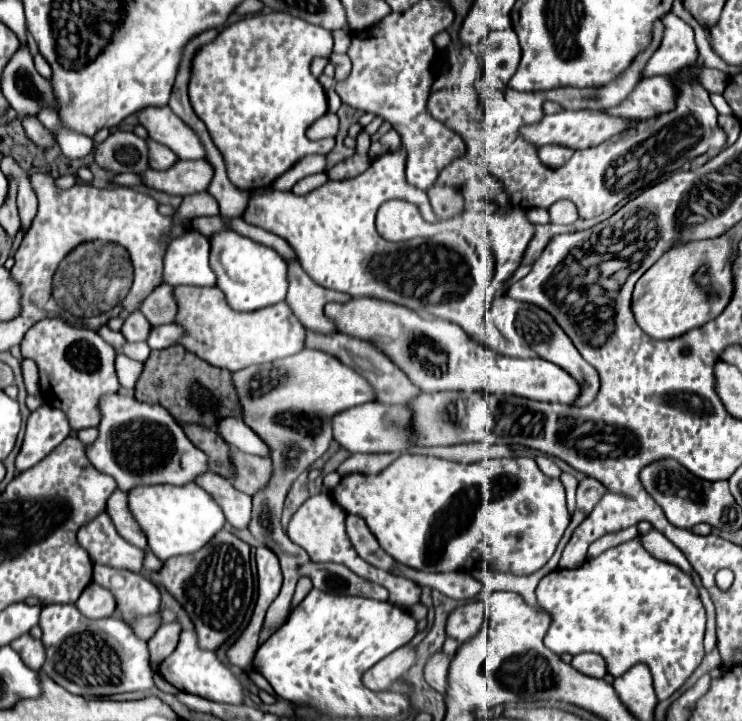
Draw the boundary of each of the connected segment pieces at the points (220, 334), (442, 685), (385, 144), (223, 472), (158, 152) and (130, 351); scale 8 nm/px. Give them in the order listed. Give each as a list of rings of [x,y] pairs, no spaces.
[[[176,286],[174,298],[178,304],[174,322],[184,326],[184,340],[180,344],[212,366],[236,372],[250,364],[292,356],[304,348],[306,330],[286,302],[254,312],[236,312],[226,304],[222,290],[216,286]]]
[[[442,650],[432,654],[424,666],[424,680],[436,692],[446,692],[446,674],[448,674],[450,656]]]
[[[390,130],[386,132],[382,138],[380,138],[380,144],[384,148],[384,152],[390,152],[390,150],[398,150],[400,148],[400,134],[396,130]]]
[[[182,424],[184,434],[196,448],[200,448],[208,456],[208,470],[220,476],[230,476],[230,448],[220,438],[216,430],[200,428],[198,424]]]
[[[146,138],[146,144],[148,144],[148,164],[150,164],[150,168],[166,170],[178,160],[178,156],[174,152],[170,152],[166,146],[162,146],[158,142]]]
[[[124,342],[124,348],[120,352],[126,354],[128,358],[132,358],[132,360],[138,360],[138,362],[144,362],[150,356],[150,348],[144,342],[134,342],[134,344]]]

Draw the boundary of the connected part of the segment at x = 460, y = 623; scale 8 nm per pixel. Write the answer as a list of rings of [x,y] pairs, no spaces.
[[[470,602],[452,610],[446,620],[446,634],[458,642],[466,642],[486,626],[486,602]]]

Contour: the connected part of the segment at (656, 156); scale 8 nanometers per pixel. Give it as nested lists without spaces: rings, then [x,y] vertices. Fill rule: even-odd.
[[[676,72],[670,76],[678,88],[676,108],[672,112],[636,122],[632,128],[612,136],[600,146],[576,150],[562,168],[554,170],[544,166],[536,154],[538,148],[520,136],[522,118],[512,106],[502,104],[502,108],[484,110],[482,126],[486,140],[480,152],[480,164],[504,184],[514,206],[550,208],[558,200],[570,200],[578,208],[578,218],[594,218],[614,210],[618,202],[666,180],[688,160],[708,150],[722,150],[726,144],[726,134],[716,122],[718,112],[708,98],[708,90],[696,80],[680,80]]]

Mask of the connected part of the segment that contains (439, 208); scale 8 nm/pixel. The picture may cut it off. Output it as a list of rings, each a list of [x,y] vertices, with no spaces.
[[[448,186],[430,188],[428,198],[430,198],[432,210],[440,220],[454,218],[464,210],[464,196],[458,188],[448,188]]]

